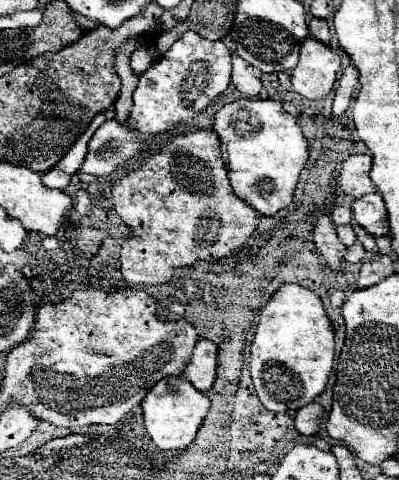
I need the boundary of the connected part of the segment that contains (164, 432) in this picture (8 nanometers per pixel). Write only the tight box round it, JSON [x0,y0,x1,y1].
[140,376,210,452]

